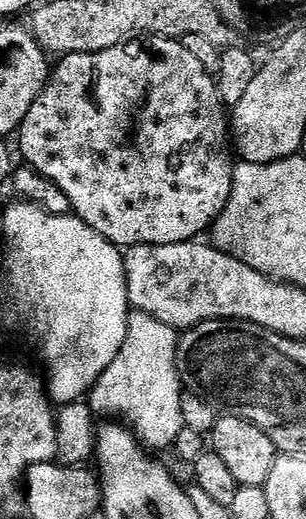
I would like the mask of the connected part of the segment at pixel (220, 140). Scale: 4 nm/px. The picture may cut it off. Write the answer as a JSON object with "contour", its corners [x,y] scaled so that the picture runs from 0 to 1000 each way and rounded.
{"contour":[[[497,69],[477,71],[471,77],[438,77],[412,81],[405,89],[379,89],[376,92],[350,92],[337,100],[310,100],[307,104],[219,104],[196,114],[199,119],[183,121],[180,133],[170,137],[157,158],[134,170],[134,183],[114,193],[114,200],[101,200],[101,216],[88,216],[88,224],[75,231],[62,252],[62,268],[69,266],[69,297],[82,303],[78,318],[137,335],[163,355],[186,358],[212,372],[212,382],[229,389],[235,410],[255,420],[268,420],[281,432],[310,447],[324,447],[324,455],[337,455],[366,466],[386,478],[418,478],[428,474],[529,474],[533,470],[585,470],[588,466],[634,464],[647,455],[686,441],[696,430],[706,428],[712,416],[735,405],[742,385],[755,378],[755,362],[761,360],[761,322],[765,306],[748,306],[748,289],[755,297],[755,243],[742,233],[742,206],[722,197],[722,187],[709,175],[706,148],[676,131],[663,131],[663,123],[650,123],[650,116],[637,116],[637,100],[631,89],[608,85],[601,79],[572,73],[507,73]]]}

